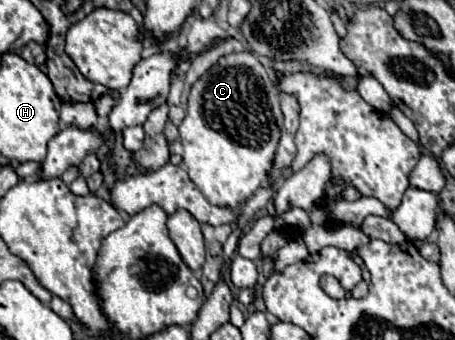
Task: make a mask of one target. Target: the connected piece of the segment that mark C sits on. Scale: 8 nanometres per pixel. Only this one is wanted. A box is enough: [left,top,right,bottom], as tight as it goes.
[180,52,284,206]

